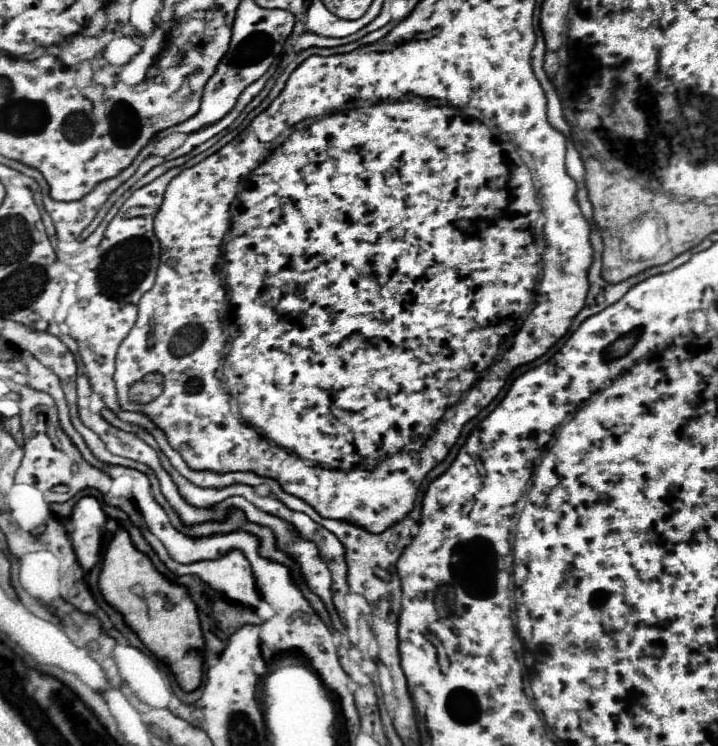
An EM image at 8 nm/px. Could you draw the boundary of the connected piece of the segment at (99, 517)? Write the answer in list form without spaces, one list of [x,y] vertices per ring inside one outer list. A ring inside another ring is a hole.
[[[81,497],[71,511],[71,541],[77,559],[89,571],[101,557],[101,537],[105,529],[105,513],[95,497]]]

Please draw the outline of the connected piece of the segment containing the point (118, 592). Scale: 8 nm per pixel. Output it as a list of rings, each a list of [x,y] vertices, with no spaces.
[[[119,527],[103,555],[99,589],[107,603],[111,603],[117,611],[123,613],[127,625],[139,635],[145,647],[159,659],[169,663],[171,673],[179,681],[185,691],[193,691],[201,683],[203,675],[203,655],[205,643],[199,625],[197,605],[189,597],[189,591],[163,577],[151,559],[141,553],[127,533],[127,529]]]

